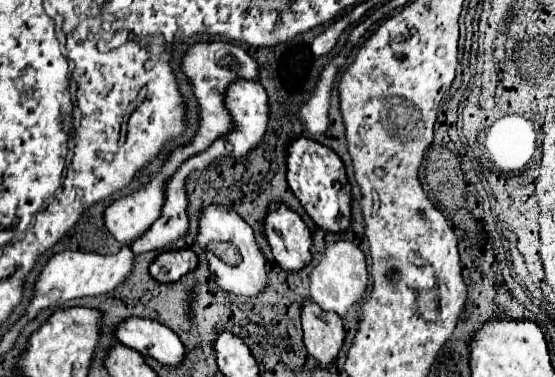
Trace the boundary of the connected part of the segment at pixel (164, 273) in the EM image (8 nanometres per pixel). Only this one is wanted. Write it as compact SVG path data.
M190 249L168 251L162 253L152 265L150 273L160 283L176 283L182 277L194 273L198 269L198 255Z

